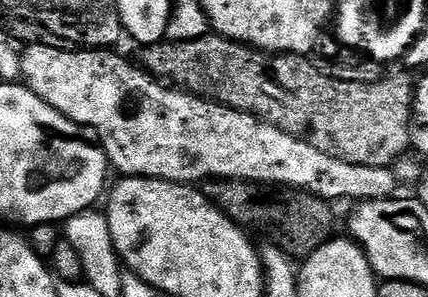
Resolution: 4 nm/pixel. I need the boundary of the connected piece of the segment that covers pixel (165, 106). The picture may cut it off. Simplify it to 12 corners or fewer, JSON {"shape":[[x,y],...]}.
{"shape":[[31,43],[21,82],[122,177],[245,179],[327,201],[399,194],[163,85],[114,49]]}

